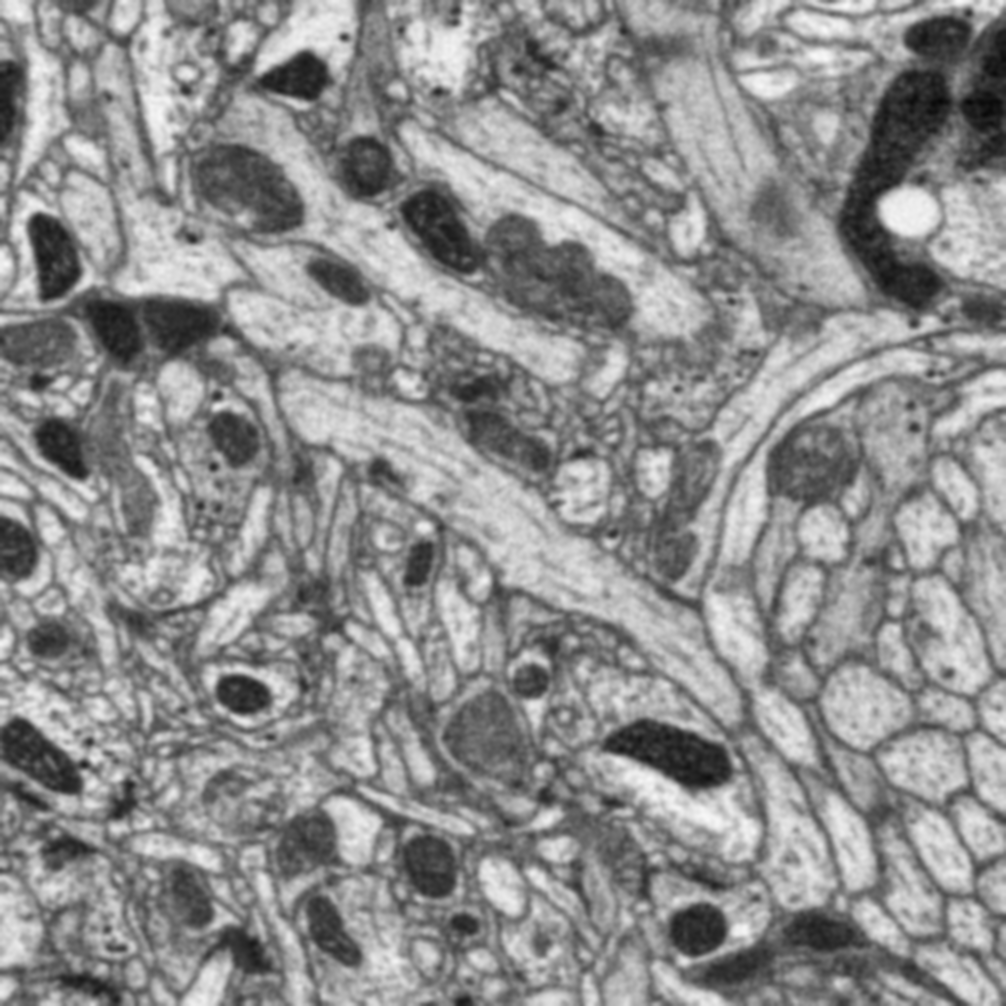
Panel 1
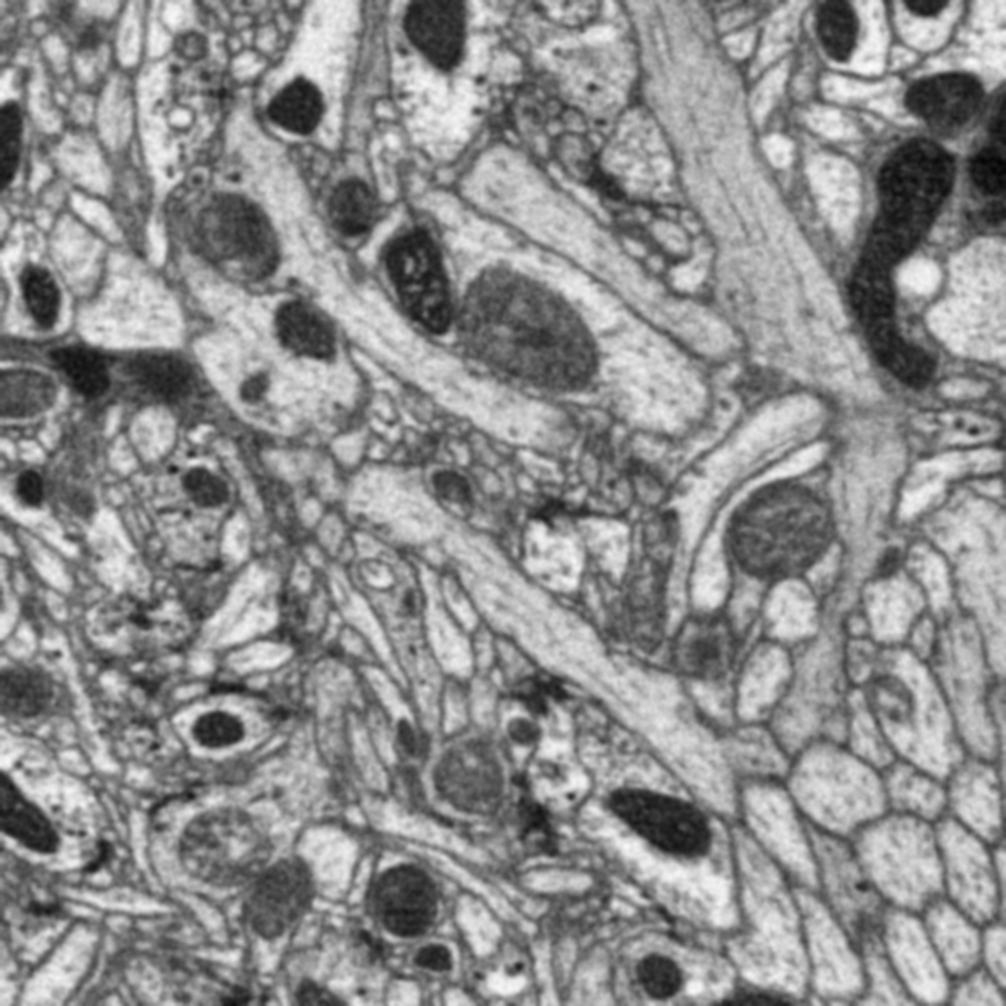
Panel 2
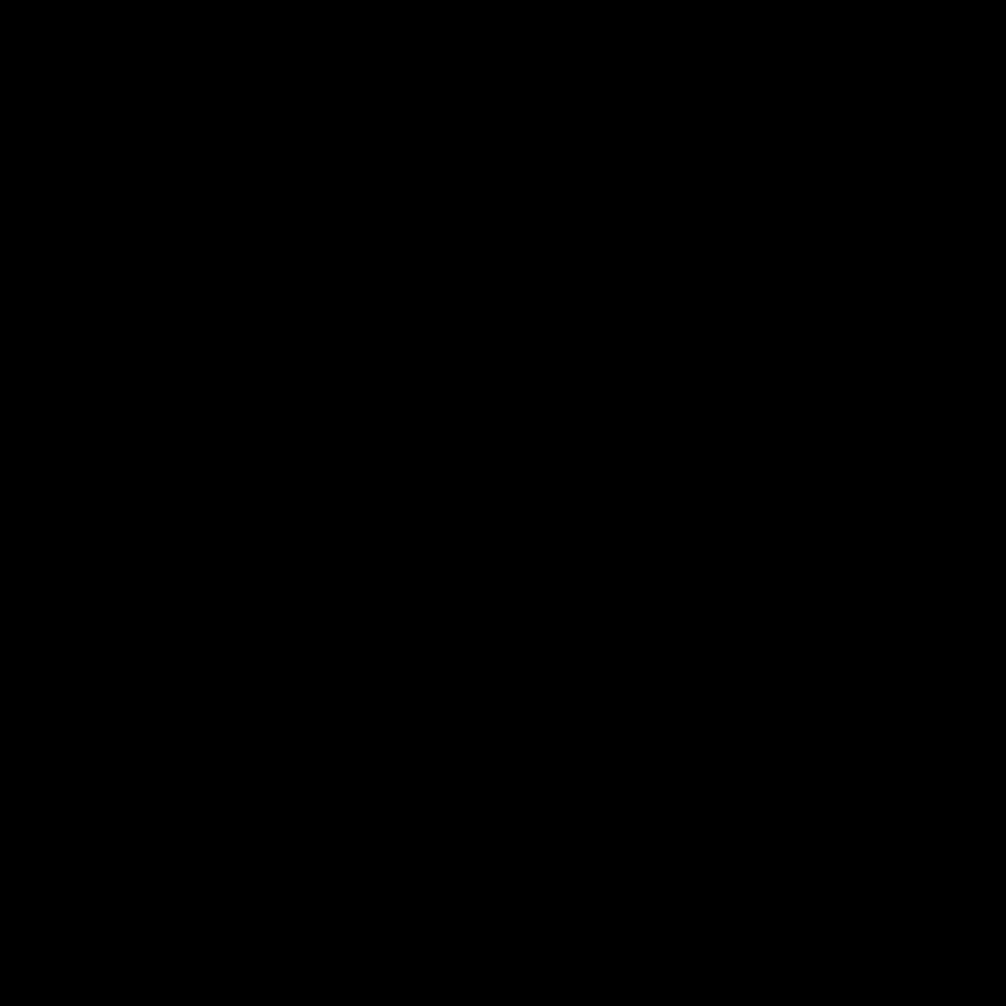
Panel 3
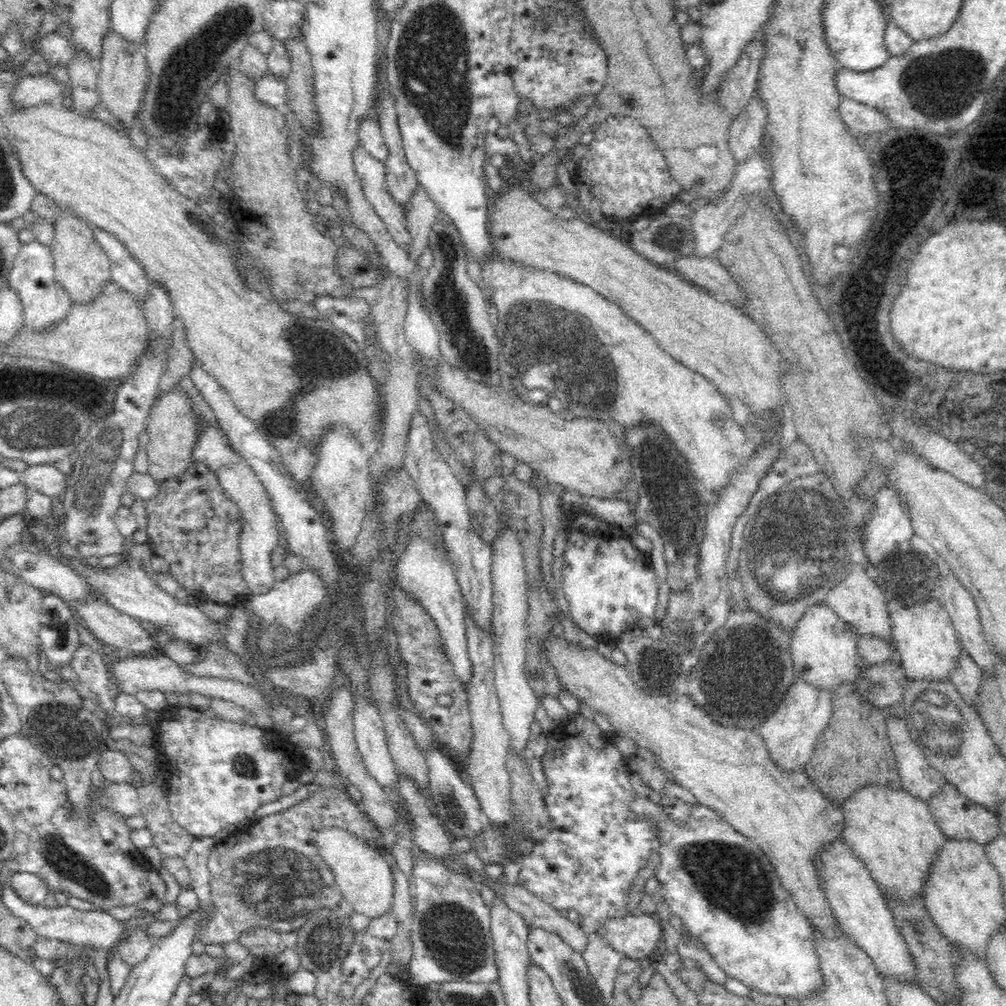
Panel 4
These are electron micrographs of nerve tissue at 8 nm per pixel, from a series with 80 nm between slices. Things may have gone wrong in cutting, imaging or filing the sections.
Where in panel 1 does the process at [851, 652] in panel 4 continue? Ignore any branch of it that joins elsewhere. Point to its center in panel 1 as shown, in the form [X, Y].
[825, 535]

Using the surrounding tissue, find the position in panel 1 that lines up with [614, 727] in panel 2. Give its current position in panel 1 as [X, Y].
[628, 656]

